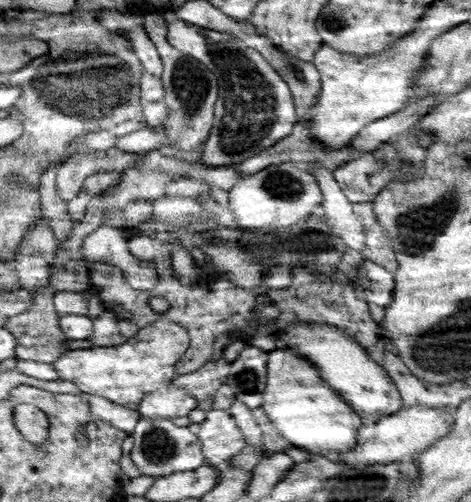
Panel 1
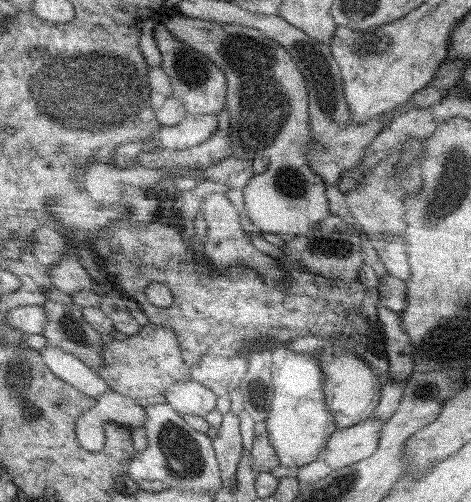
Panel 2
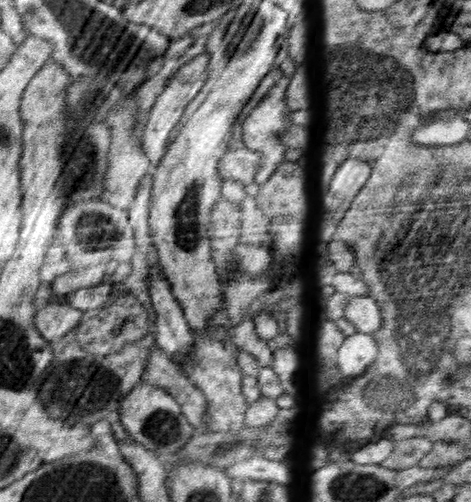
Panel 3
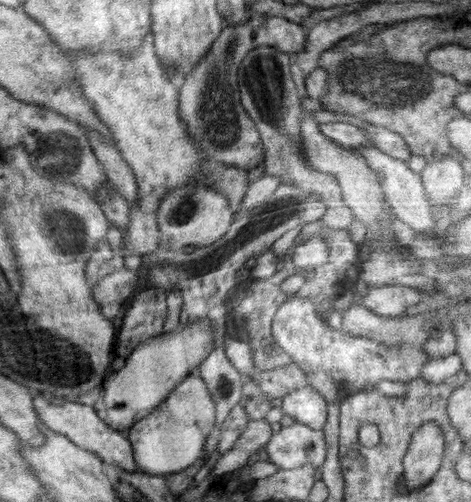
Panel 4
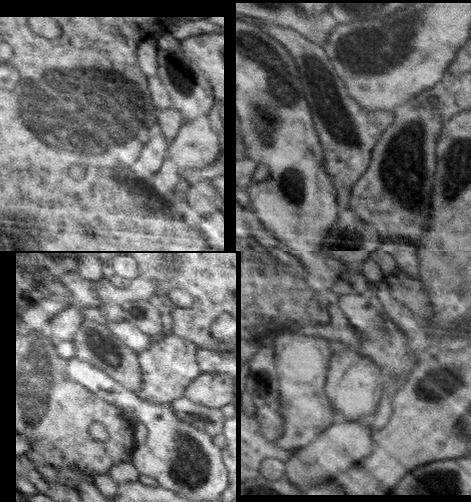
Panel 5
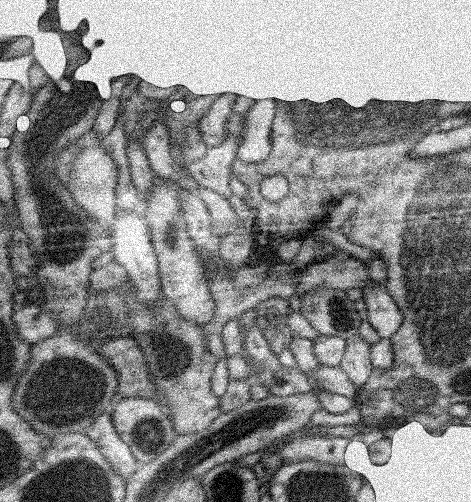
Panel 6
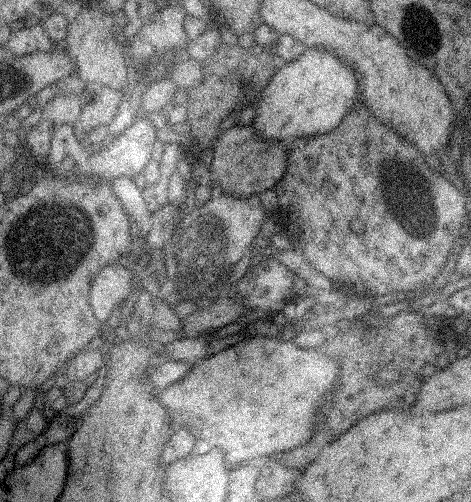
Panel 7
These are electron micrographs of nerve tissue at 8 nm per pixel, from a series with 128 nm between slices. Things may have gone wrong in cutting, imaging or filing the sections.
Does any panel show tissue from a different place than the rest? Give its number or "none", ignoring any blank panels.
7

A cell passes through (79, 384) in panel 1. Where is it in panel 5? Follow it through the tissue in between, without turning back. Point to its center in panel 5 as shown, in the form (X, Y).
(169, 364)

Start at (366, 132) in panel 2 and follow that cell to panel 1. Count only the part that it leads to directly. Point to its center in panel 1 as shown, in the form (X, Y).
(303, 149)

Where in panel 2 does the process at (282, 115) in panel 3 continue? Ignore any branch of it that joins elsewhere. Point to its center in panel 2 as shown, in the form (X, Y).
(195, 131)

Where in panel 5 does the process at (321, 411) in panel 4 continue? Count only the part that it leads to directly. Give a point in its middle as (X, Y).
(214, 390)

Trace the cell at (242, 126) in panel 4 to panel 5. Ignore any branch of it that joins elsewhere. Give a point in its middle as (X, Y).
(298, 203)

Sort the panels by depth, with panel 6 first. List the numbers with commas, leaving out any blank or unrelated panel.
6, 3, 5, 2, 1, 4

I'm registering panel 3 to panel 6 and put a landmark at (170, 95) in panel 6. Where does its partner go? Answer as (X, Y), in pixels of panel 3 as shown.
(201, 92)

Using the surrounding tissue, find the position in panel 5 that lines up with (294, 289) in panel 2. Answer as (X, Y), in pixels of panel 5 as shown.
(294, 282)

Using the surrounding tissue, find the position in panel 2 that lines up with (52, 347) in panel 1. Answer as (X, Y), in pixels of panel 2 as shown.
(65, 332)

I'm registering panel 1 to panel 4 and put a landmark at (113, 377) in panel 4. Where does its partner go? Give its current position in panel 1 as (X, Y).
(376, 364)

